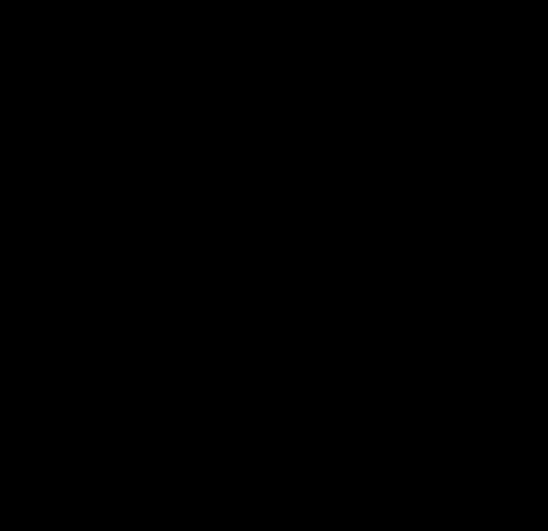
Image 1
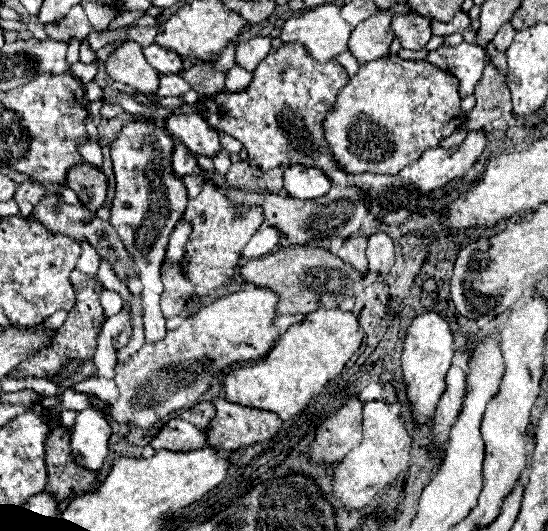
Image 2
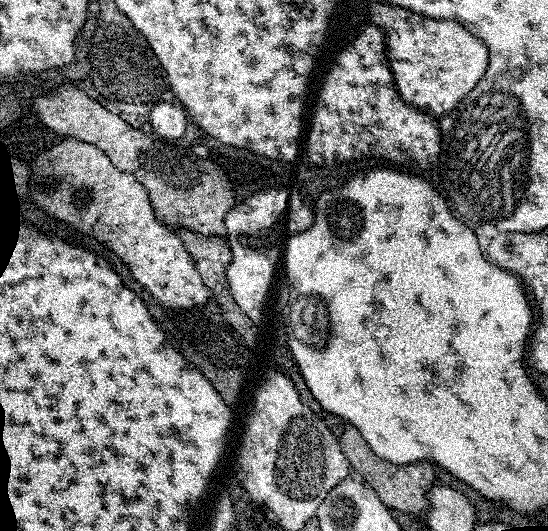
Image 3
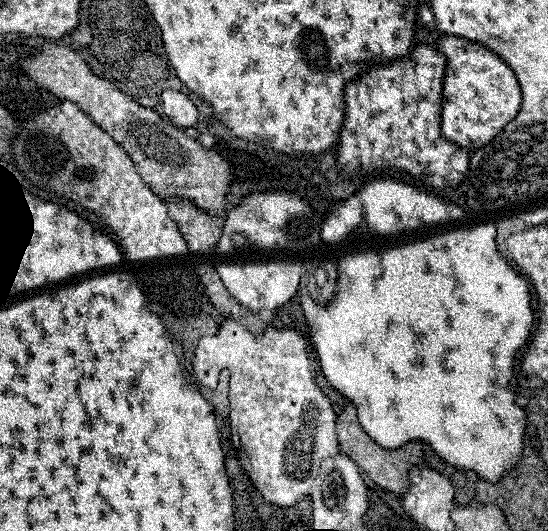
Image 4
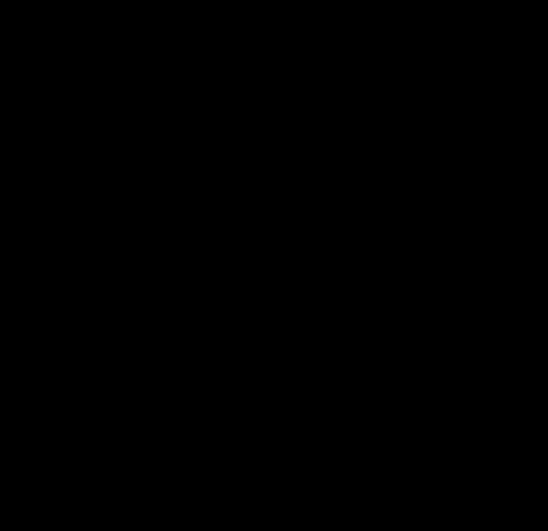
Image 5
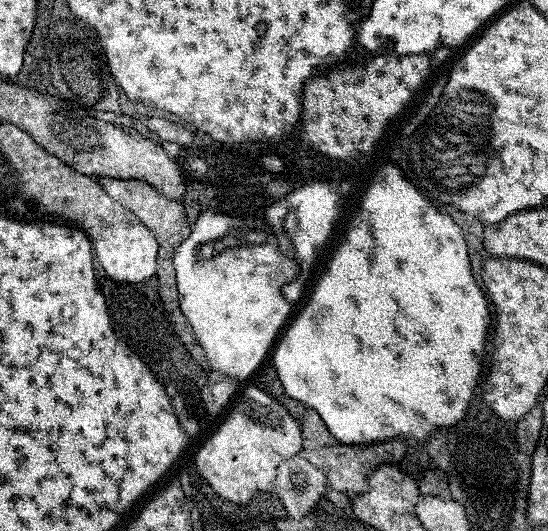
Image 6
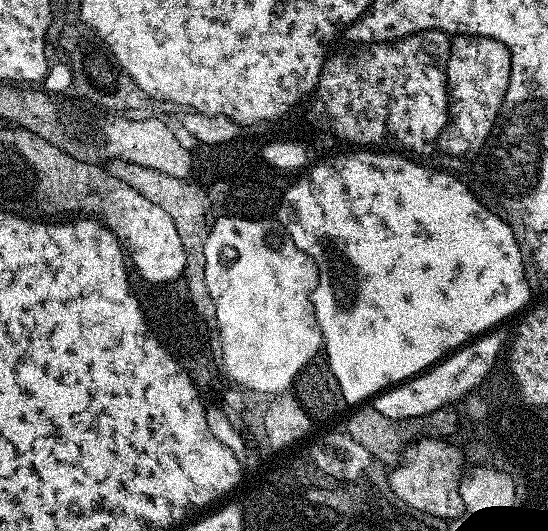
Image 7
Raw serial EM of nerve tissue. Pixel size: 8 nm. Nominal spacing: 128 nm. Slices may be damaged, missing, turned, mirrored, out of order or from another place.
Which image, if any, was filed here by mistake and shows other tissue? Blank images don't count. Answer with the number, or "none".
2

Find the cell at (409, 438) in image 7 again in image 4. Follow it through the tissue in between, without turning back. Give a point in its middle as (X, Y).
(389, 469)

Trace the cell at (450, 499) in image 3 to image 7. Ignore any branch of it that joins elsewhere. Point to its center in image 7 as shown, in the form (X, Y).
(429, 480)

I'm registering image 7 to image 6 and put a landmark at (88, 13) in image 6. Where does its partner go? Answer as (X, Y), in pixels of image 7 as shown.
(109, 17)

